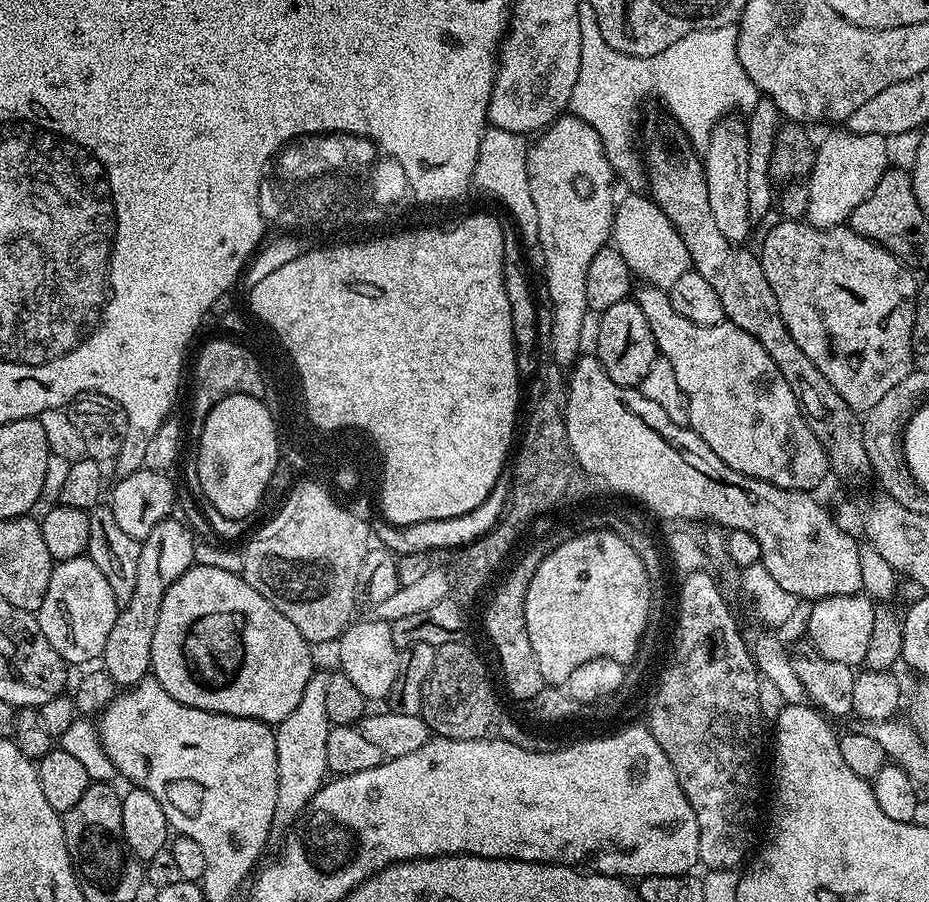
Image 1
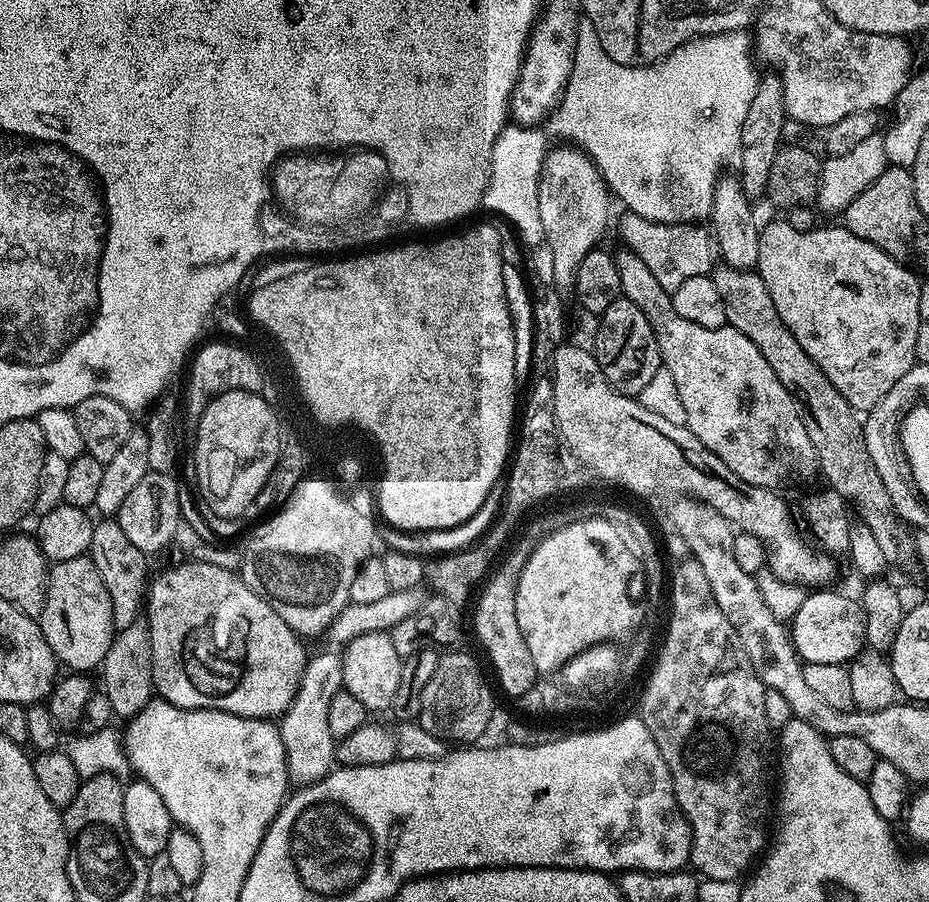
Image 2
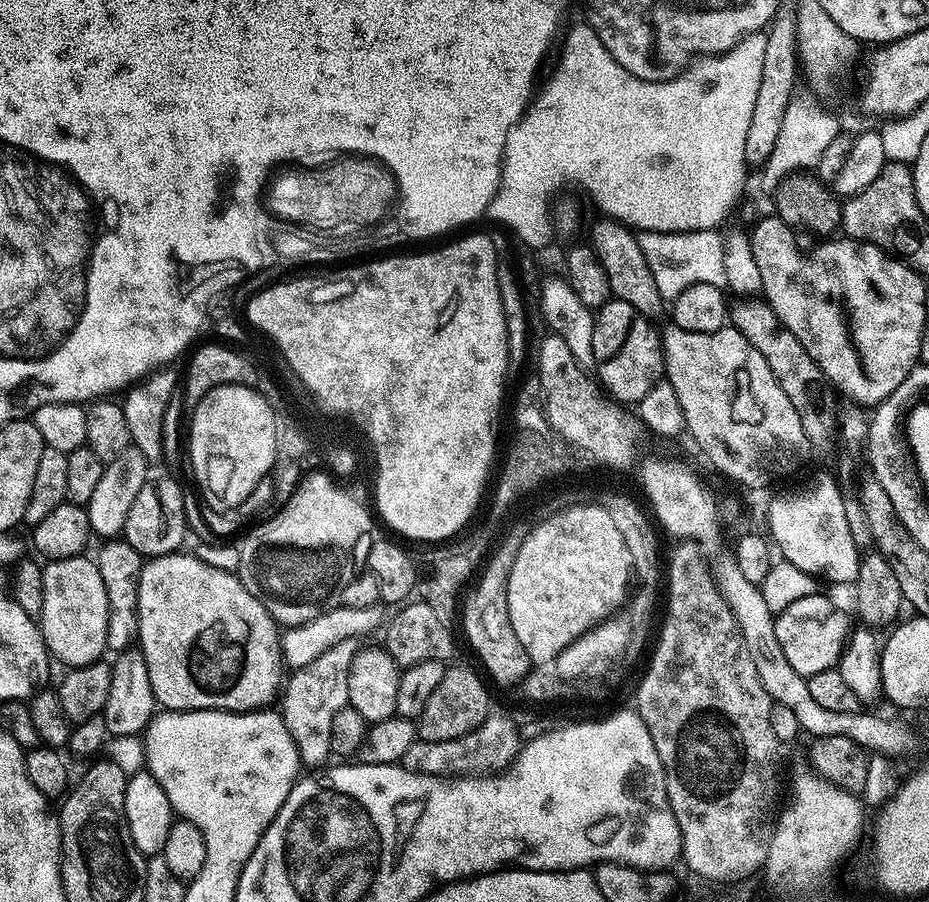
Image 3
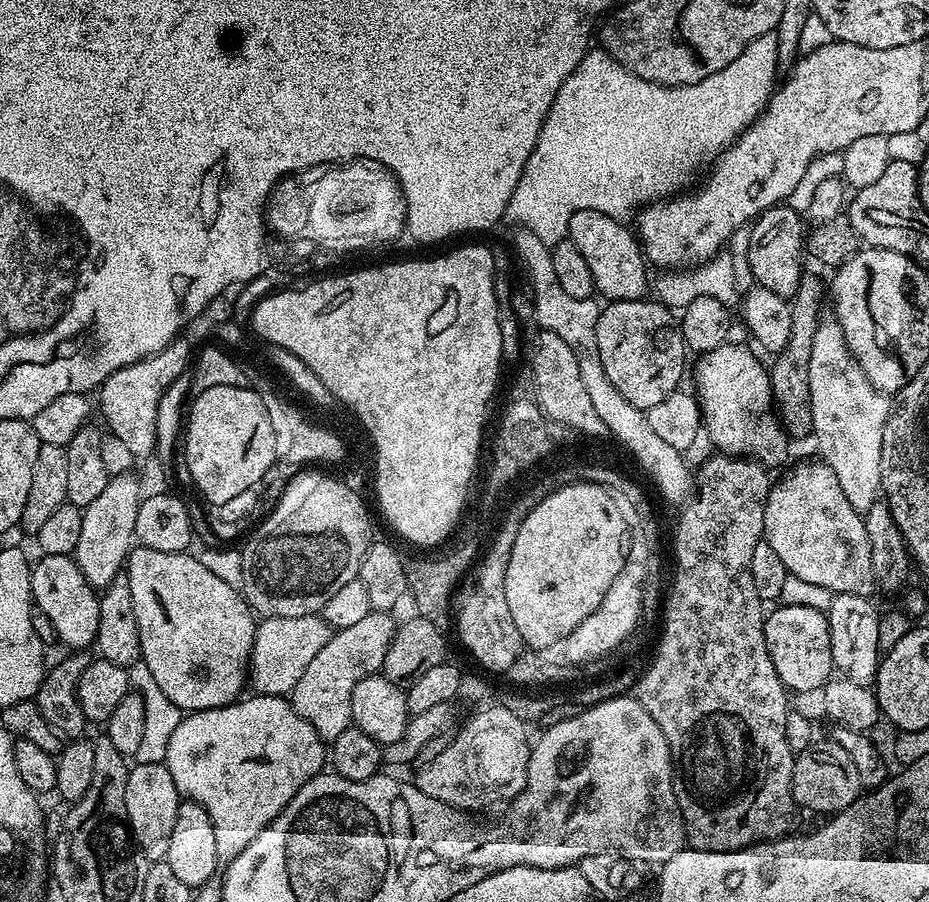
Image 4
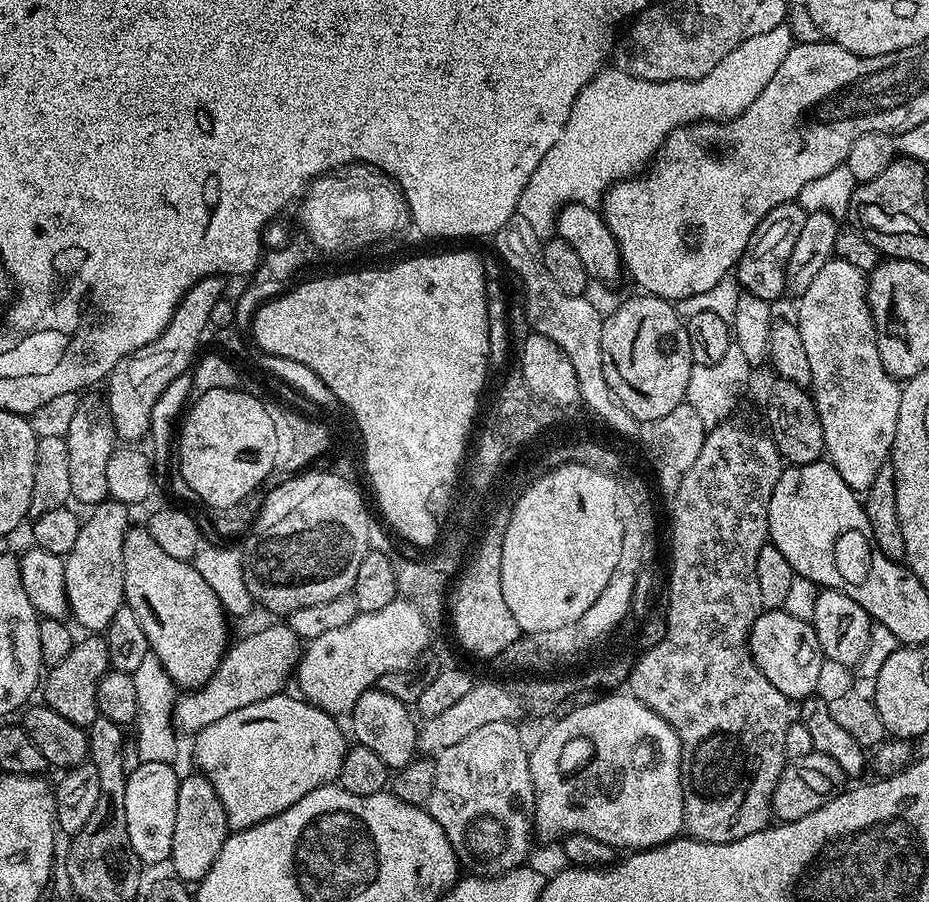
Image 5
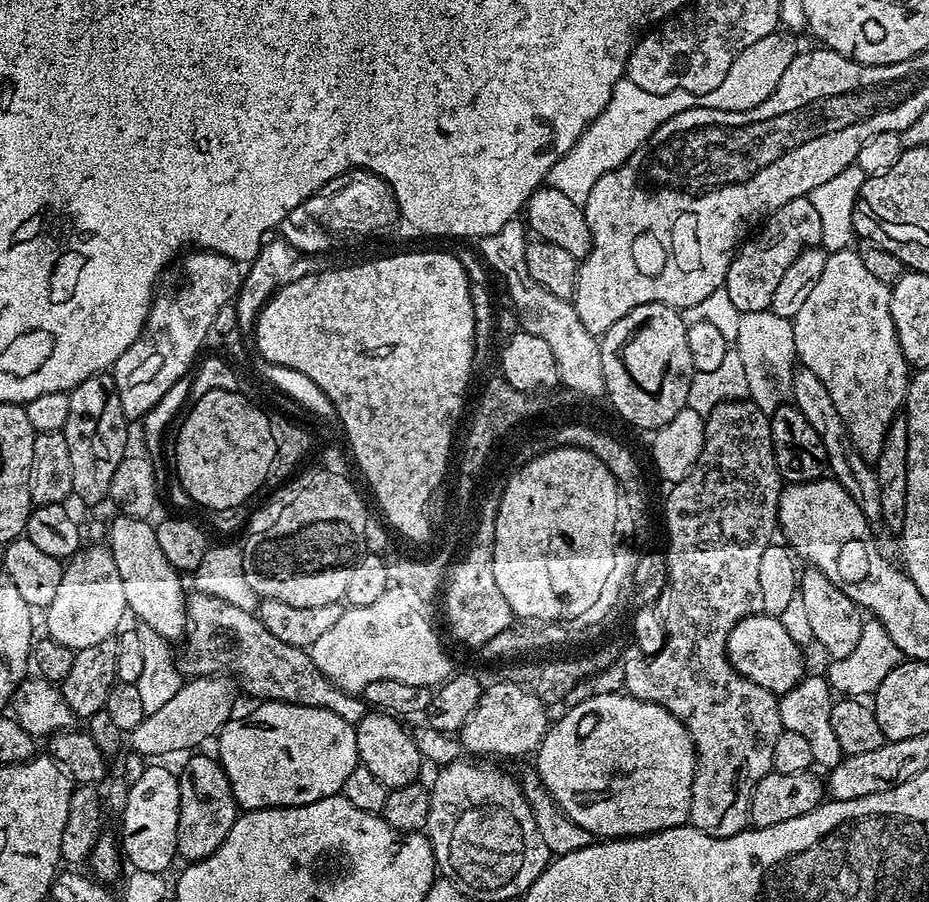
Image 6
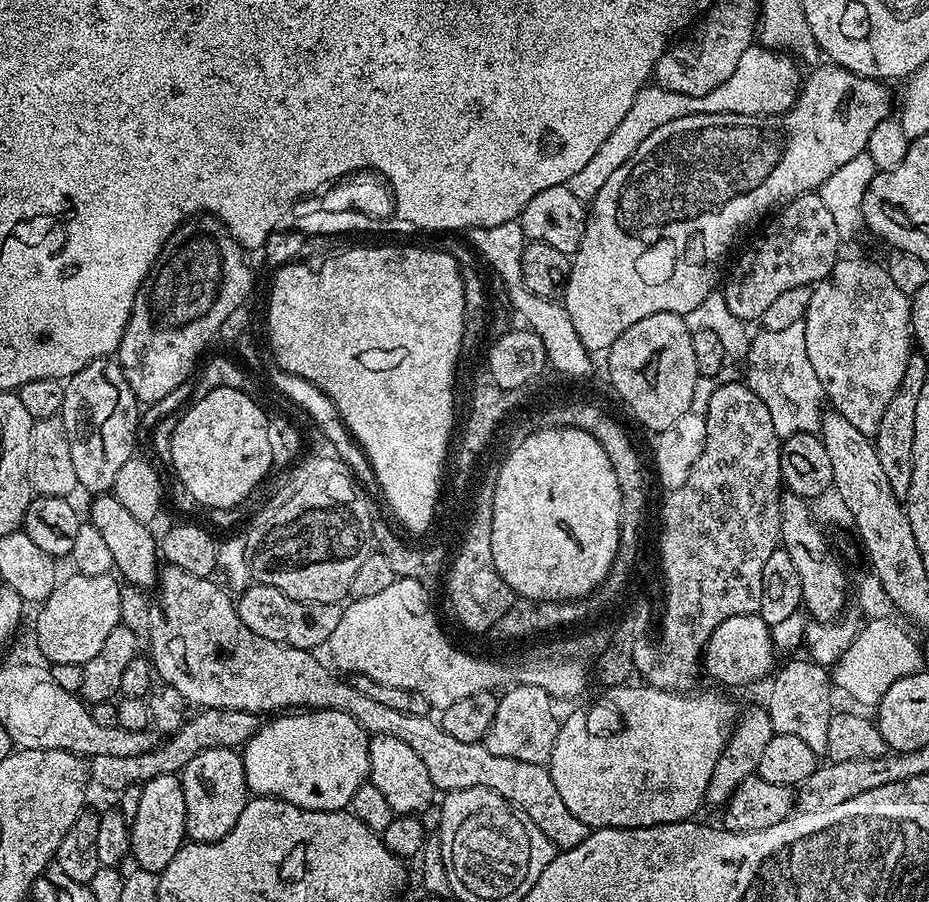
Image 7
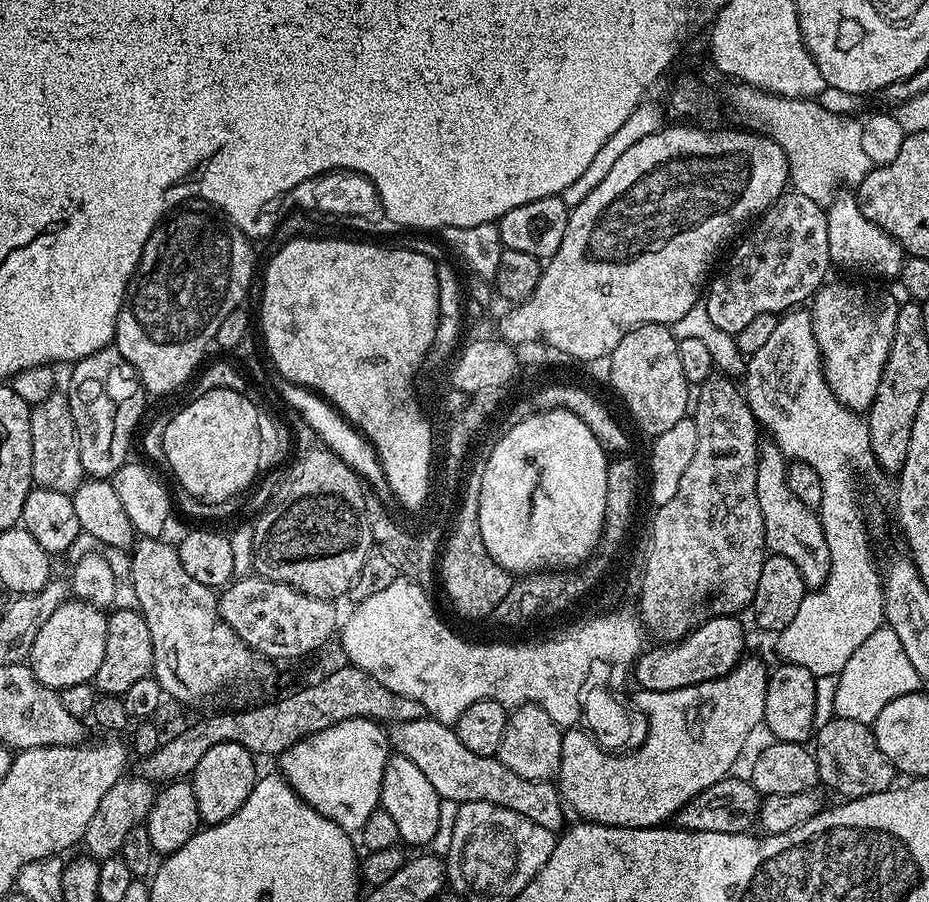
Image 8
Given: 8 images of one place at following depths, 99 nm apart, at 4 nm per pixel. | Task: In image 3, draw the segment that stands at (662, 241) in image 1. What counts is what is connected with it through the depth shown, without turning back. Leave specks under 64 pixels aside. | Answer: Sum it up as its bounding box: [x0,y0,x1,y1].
[638,230,726,302]

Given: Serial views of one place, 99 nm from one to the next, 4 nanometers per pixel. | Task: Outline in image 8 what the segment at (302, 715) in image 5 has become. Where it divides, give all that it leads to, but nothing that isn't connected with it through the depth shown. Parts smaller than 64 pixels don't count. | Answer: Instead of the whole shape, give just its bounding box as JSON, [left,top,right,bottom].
[278,716,389,834]

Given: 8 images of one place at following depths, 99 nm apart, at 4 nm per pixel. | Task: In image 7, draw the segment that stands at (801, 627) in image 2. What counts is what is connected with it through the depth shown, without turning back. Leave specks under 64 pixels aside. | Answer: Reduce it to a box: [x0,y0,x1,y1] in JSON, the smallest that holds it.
[702,614,774,688]

